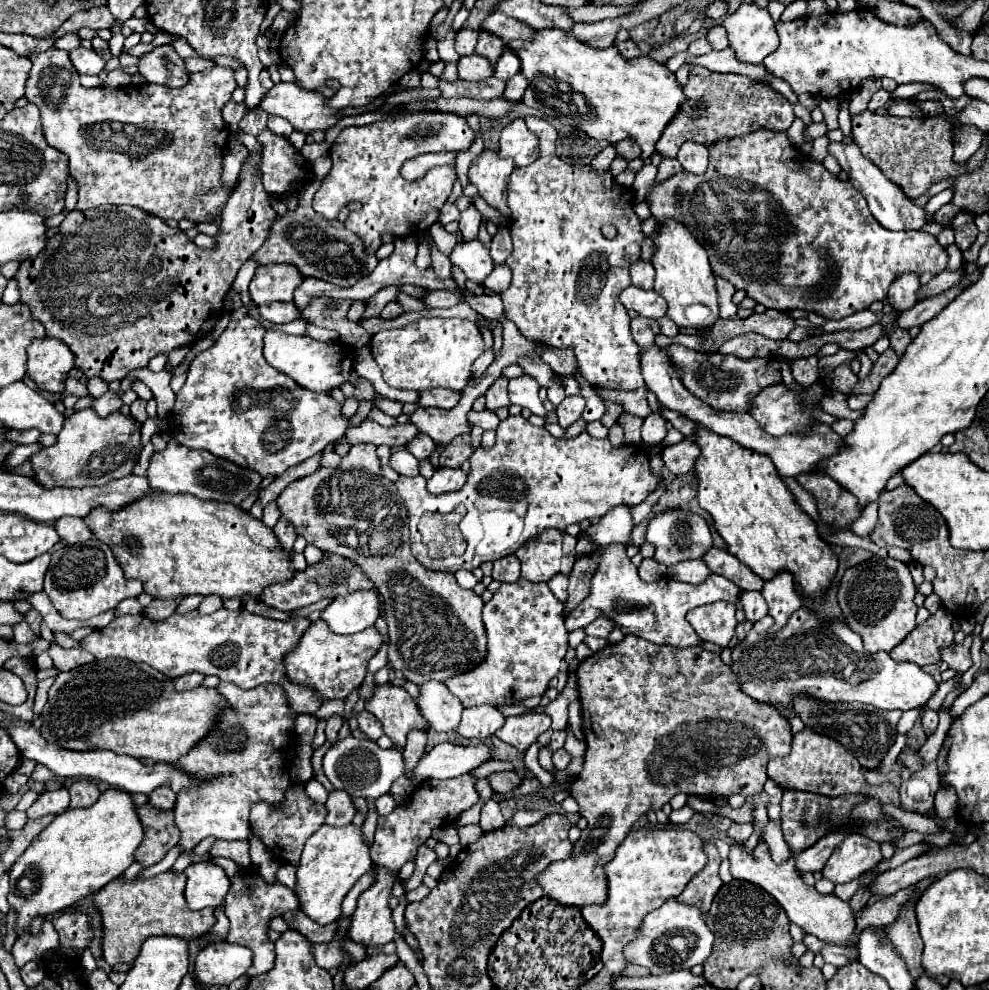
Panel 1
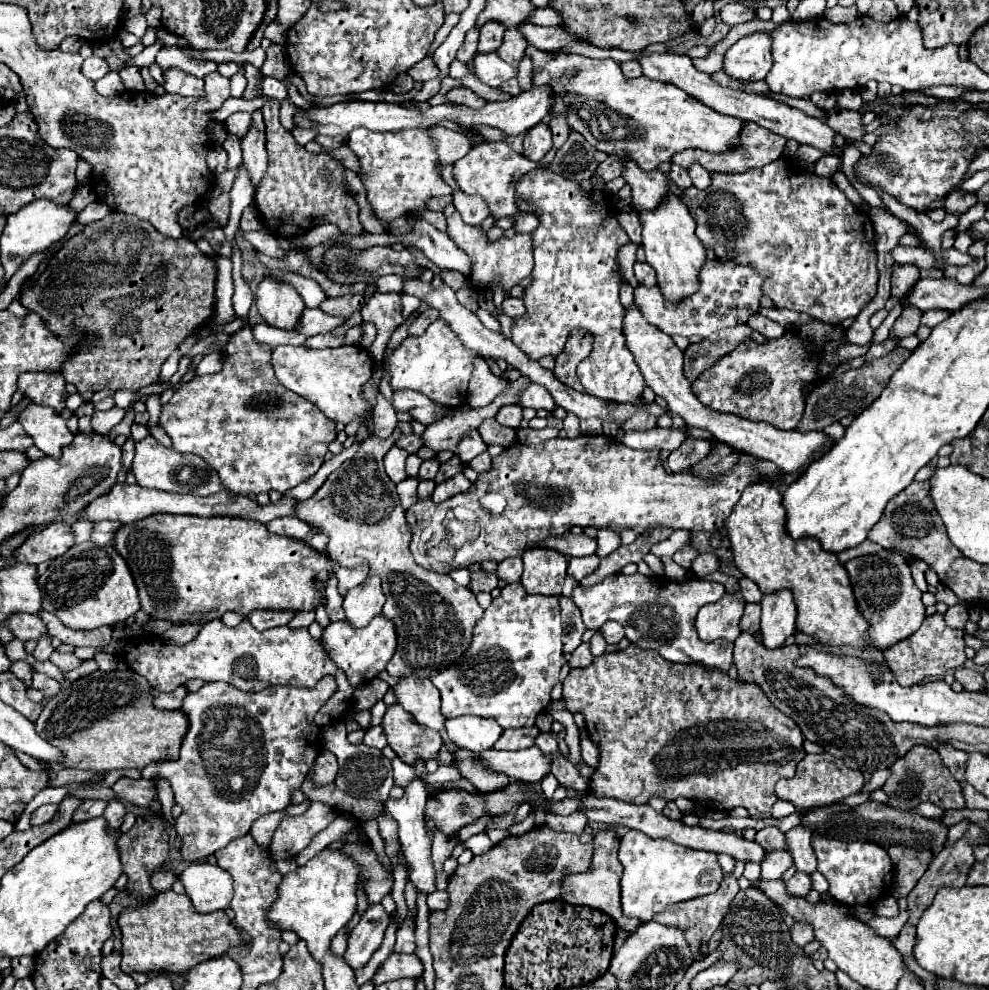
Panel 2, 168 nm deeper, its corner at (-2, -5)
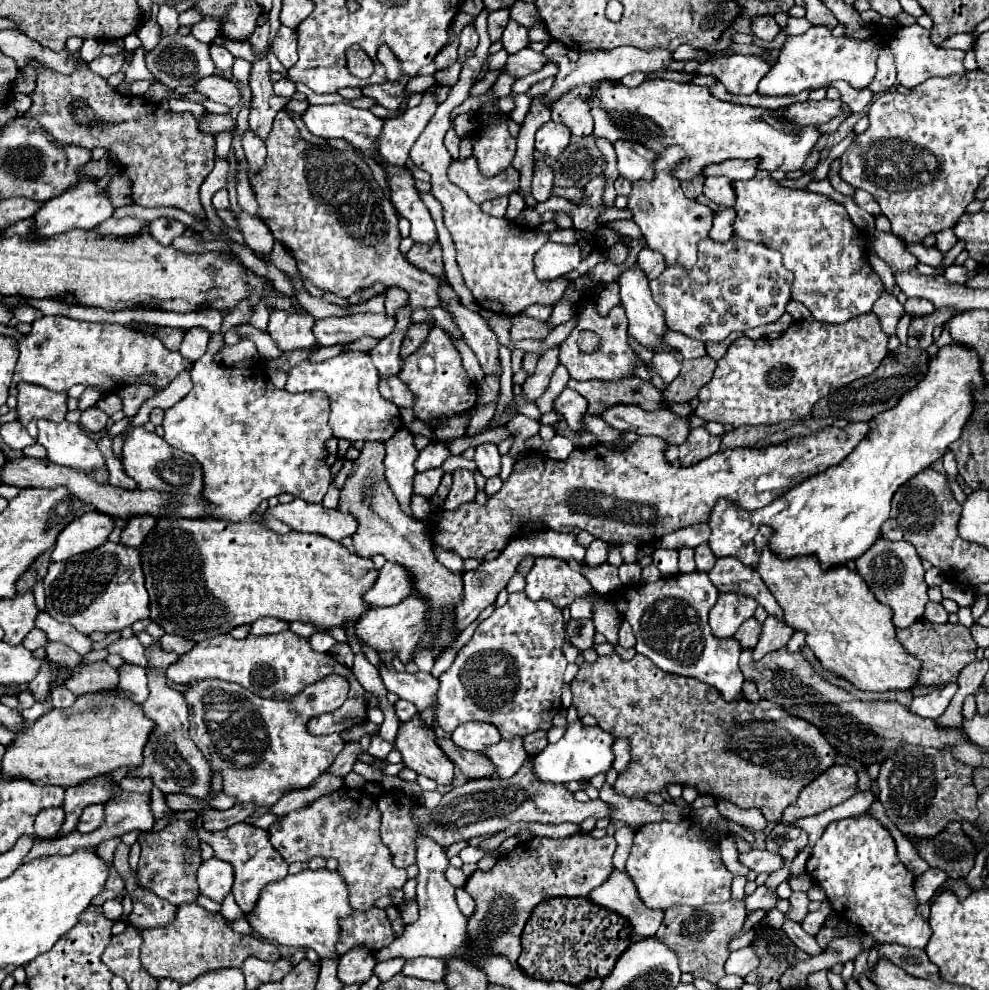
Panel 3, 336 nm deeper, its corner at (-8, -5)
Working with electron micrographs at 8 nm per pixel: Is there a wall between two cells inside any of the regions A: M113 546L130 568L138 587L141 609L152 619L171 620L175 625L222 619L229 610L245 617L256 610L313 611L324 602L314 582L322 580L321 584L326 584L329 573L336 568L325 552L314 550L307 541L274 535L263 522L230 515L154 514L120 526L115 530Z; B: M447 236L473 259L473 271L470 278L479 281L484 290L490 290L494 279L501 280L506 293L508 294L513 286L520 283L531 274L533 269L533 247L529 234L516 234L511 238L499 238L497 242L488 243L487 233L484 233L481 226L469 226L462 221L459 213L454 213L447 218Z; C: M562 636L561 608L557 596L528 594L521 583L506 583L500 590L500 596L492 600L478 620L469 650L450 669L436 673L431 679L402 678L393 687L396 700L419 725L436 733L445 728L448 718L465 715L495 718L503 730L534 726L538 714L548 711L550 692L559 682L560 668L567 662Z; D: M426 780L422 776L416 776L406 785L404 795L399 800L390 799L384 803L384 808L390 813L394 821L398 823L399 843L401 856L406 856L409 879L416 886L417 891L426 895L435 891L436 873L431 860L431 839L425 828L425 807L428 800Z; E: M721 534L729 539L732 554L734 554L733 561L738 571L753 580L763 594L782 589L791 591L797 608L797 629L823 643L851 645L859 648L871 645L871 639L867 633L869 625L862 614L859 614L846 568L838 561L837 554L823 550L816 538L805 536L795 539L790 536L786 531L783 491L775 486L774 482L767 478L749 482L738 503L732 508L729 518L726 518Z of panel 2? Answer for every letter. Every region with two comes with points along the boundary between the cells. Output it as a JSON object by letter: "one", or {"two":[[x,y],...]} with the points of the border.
{"A":"one","B":"one","C":{"two":[[431,679],[431,683],[440,695],[441,713],[447,718]]},"D":"one","E":"one"}

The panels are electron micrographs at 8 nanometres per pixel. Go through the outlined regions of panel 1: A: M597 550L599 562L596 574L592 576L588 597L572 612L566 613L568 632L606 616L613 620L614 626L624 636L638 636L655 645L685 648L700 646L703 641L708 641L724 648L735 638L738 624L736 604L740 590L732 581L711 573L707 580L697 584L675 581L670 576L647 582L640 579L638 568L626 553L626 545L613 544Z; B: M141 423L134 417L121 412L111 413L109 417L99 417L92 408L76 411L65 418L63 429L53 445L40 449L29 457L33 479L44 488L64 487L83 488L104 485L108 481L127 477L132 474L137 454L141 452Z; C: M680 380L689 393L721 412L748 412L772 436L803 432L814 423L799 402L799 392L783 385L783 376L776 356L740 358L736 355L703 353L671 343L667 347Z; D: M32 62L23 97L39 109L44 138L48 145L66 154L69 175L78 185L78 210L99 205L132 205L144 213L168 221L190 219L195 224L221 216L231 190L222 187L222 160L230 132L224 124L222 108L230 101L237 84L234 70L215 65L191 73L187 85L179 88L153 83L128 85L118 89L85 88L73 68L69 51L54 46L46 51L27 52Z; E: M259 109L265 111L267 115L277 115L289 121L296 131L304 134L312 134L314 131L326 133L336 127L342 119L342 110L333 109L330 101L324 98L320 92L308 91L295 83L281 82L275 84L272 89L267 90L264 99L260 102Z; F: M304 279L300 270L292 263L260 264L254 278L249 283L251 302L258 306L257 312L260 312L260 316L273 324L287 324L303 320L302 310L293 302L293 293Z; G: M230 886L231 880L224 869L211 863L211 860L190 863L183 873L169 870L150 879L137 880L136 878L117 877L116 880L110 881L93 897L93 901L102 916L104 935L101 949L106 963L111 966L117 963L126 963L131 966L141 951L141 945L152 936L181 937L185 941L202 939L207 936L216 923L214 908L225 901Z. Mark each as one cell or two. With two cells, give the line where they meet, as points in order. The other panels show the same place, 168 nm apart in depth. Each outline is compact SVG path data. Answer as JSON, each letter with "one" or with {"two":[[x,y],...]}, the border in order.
{"A":{"two":[[735,604],[724,600],[715,600],[695,606],[685,615],[687,622],[702,641]]},"B":"one","C":{"two":[[782,384],[772,384],[760,391],[752,399],[748,411]]},"D":"one","E":"one","F":{"two":[[292,302],[275,301],[258,306]]},"G":{"two":[[183,872],[186,879],[184,897],[187,905],[194,910],[205,907],[213,908]]}}

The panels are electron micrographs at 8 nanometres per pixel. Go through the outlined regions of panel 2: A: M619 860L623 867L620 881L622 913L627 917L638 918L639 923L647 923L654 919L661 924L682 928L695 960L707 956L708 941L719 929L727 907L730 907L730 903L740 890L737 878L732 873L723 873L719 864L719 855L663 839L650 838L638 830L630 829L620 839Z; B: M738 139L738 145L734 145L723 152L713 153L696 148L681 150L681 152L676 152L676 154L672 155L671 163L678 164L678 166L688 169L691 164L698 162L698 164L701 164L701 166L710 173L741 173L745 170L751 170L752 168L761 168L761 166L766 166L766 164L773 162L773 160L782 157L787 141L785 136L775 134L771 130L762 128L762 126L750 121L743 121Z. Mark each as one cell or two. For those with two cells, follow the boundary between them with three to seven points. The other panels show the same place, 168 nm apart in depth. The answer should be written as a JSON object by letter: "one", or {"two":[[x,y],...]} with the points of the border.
{"A":{"two":[[723,873],[718,886],[712,892],[667,905],[652,918]]},"B":"one"}

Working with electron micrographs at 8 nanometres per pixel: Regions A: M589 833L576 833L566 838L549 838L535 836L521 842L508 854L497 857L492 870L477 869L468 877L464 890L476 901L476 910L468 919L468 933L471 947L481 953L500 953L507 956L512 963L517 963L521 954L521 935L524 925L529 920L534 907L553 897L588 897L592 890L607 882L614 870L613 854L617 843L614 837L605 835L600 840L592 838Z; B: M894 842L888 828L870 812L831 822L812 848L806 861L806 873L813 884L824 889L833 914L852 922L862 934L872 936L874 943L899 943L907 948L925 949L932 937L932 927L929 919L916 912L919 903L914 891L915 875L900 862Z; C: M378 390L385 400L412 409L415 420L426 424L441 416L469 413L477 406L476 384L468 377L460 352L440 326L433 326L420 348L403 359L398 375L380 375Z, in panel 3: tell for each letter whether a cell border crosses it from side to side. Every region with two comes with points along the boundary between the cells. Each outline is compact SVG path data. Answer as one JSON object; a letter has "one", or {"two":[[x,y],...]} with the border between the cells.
{"A":"one","B":"one","C":{"two":[[398,375],[397,377],[412,395],[413,402],[411,408]]}}

